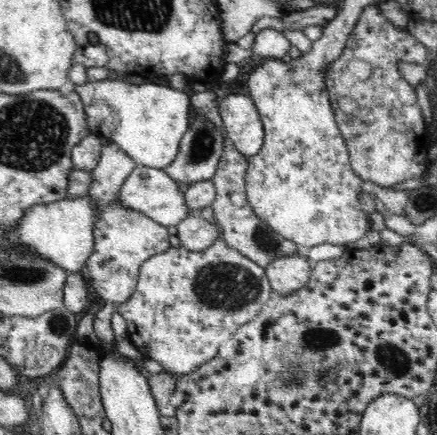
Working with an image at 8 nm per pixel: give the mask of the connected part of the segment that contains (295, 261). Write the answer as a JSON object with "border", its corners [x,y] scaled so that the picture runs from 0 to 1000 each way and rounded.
{"border":[[[698,577],[620,600],[604,616],[616,655],[638,678],[666,676],[703,655],[712,632],[712,609]]]}

